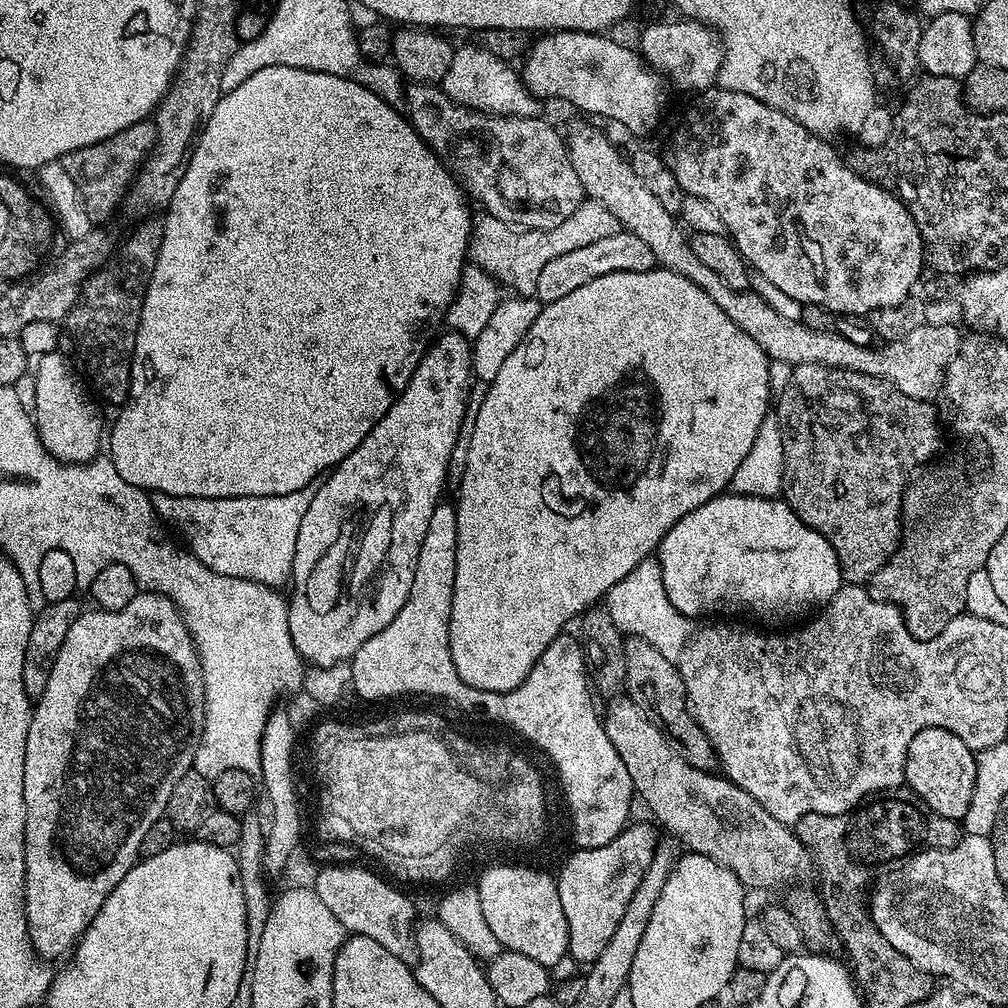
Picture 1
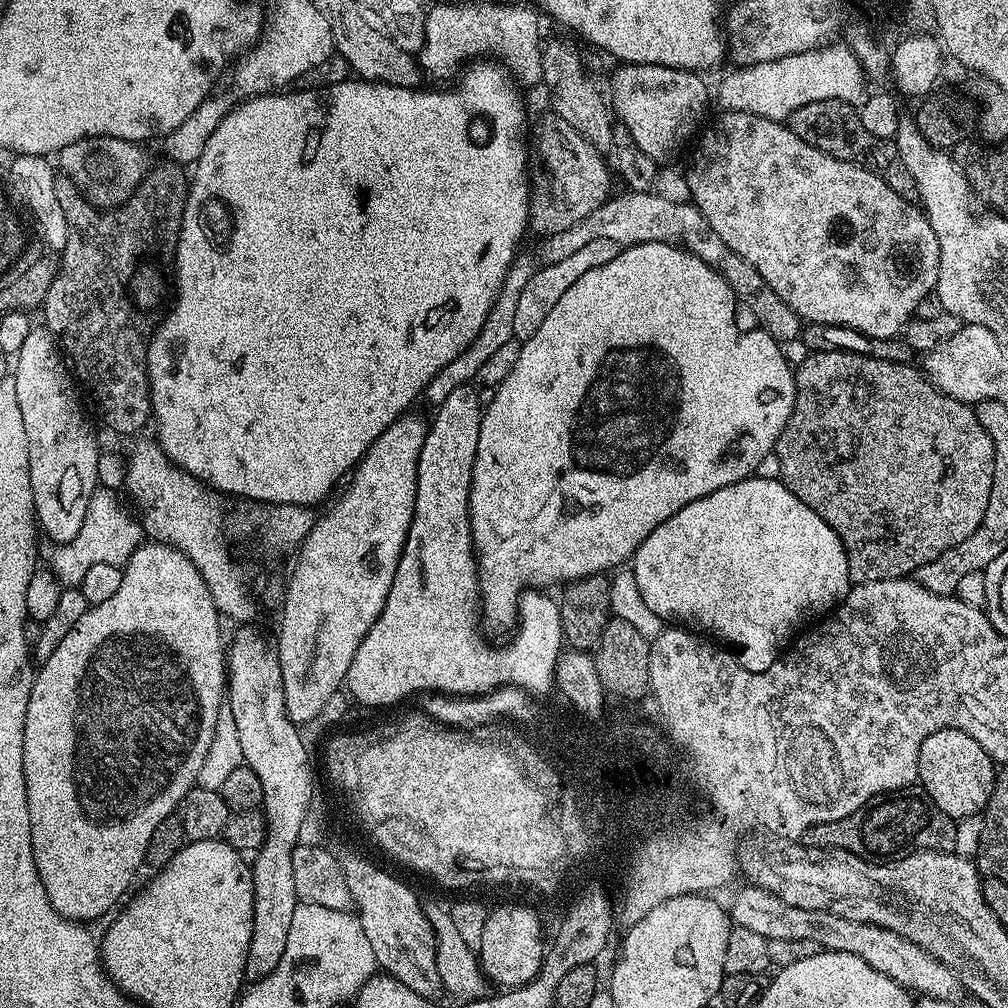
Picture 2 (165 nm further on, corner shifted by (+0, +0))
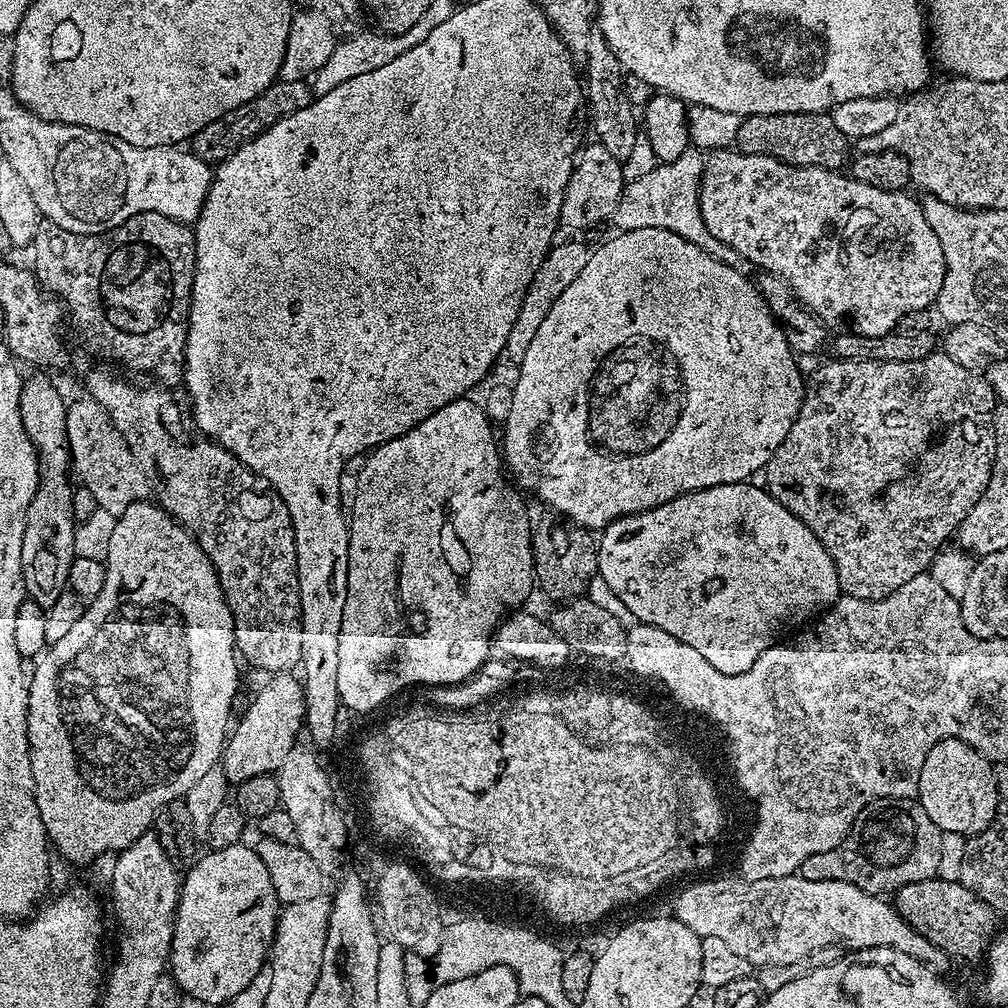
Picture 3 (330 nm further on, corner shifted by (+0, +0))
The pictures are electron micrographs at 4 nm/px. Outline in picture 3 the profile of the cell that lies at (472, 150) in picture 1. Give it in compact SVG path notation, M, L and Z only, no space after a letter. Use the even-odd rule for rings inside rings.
M599 142L585 143L576 153L570 182L564 191L564 205L560 211L560 223L568 228L592 228L603 220L611 221L616 214L620 196L624 193L625 180L621 161L606 151Z

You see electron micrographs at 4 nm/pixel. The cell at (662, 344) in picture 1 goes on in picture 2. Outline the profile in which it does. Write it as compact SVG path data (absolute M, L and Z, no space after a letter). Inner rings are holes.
M646 242L645 244L629 244L621 247L618 258L613 258L611 262L606 262L606 266L597 266L595 270L589 270L587 274L582 274L558 302L554 302L554 310L550 310L550 315L542 321L542 327L534 334L534 338L523 341L520 344L520 353L518 362L514 362L514 370L506 374L506 378L500 384L497 384L491 393L492 401L487 401L480 418L480 429L478 430L478 450L474 454L474 470L472 471L472 481L470 482L470 494L468 495L468 521L472 531L472 550L476 558L476 575L480 578L480 598L479 607L482 609L482 620L492 628L511 629L518 620L518 609L520 607L520 594L525 590L544 590L549 586L547 584L560 584L567 586L573 580L581 580L587 576L599 576L601 574L611 573L621 566L627 565L633 554L650 538L650 534L666 518L678 514L682 506L690 506L690 502L698 502L698 498L706 498L706 494L714 494L714 490L722 490L722 486L734 486L734 482L742 482L748 479L757 471L756 468L763 462L767 456L773 455L778 438L794 410L794 398L796 397L796 378L794 375L793 365L788 365L788 360L784 357L785 349L770 334L762 330L756 332L740 332L736 325L736 311L738 305L736 296L730 290L730 286L724 281L723 276L713 265L702 262L693 252L688 252L683 246L674 244L663 244L662 242Z

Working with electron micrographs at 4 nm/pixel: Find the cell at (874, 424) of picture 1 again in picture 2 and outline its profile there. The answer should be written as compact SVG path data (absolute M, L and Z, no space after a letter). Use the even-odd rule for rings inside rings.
M816 352L813 356L806 357L800 365L798 363L795 365L794 375L796 378L794 410L790 414L790 418L786 422L786 426L782 430L782 434L778 438L778 442L774 449L775 459L780 459L780 472L778 472L778 476L779 479L784 481L784 485L786 485L787 488L799 498L799 500L806 502L806 506L810 506L810 510L814 510L814 514L818 514L818 518L822 518L822 522L826 522L831 526L834 530L834 534L838 534L838 538L846 550L848 575L852 577L853 585L865 584L866 582L878 582L879 580L903 580L911 577L922 566L926 566L926 562L934 562L934 558L941 556L947 548L957 548L959 544L966 542L966 538L970 538L970 534L974 534L974 530L978 530L978 526L984 521L986 506L990 502L990 490L992 489L992 483L994 482L996 444L990 438L990 434L986 434L982 422L978 422L976 409L973 405L963 404L954 398L950 398L945 392L939 392L919 367L911 368L908 364L895 364L892 360L879 360L876 356L863 356L860 352Z

